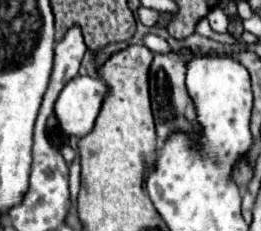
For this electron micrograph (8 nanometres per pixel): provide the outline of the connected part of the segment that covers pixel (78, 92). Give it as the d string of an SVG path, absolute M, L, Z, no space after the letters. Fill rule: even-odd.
M76 76L60 92L54 114L64 134L86 136L100 112L102 100L106 96L106 84L100 78Z

